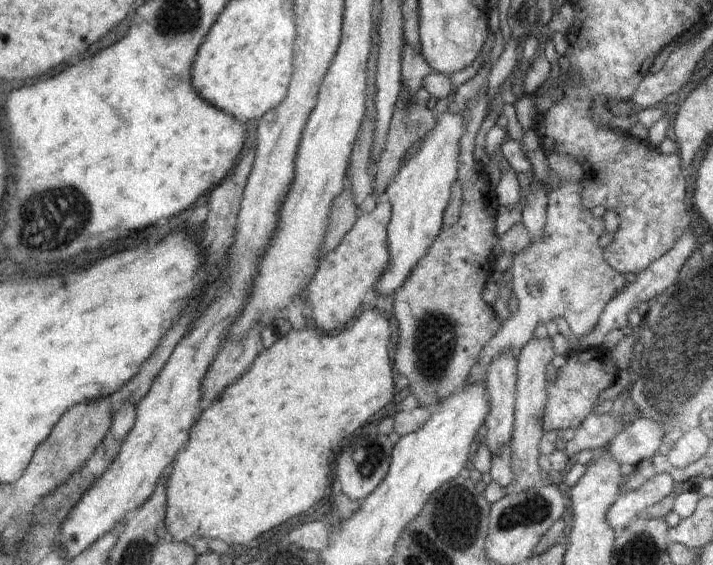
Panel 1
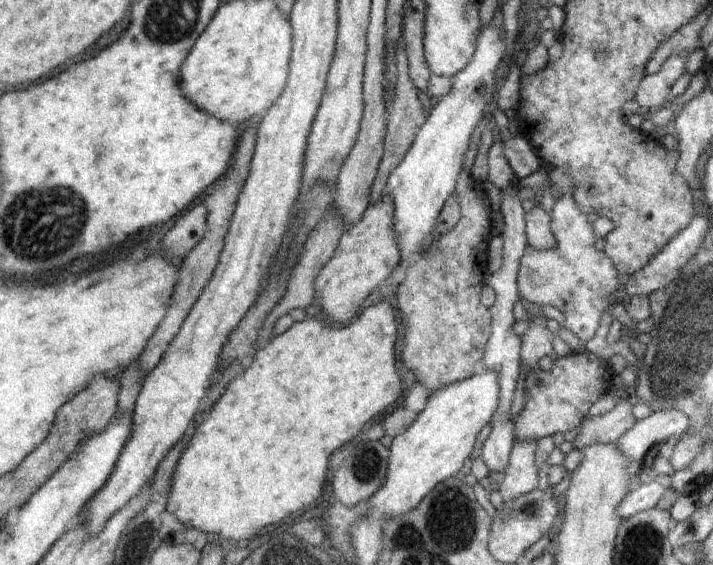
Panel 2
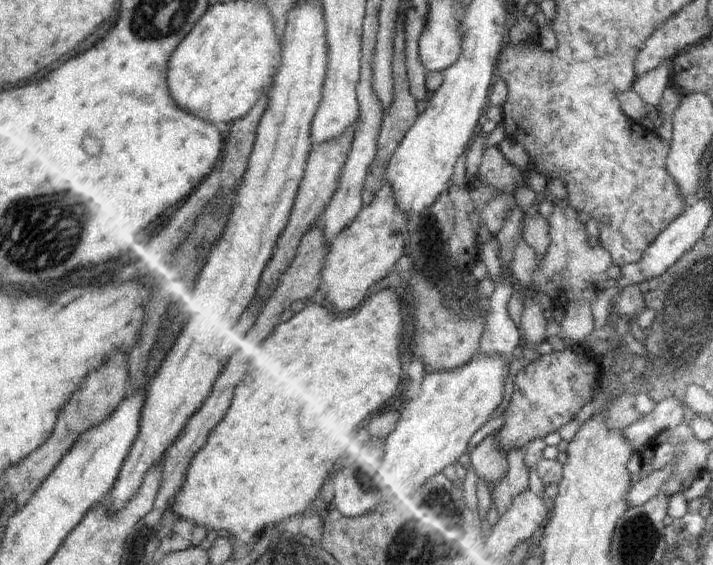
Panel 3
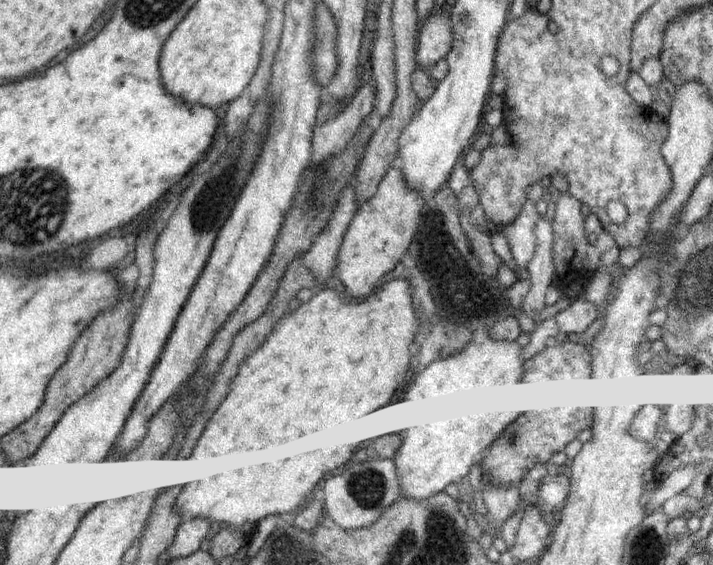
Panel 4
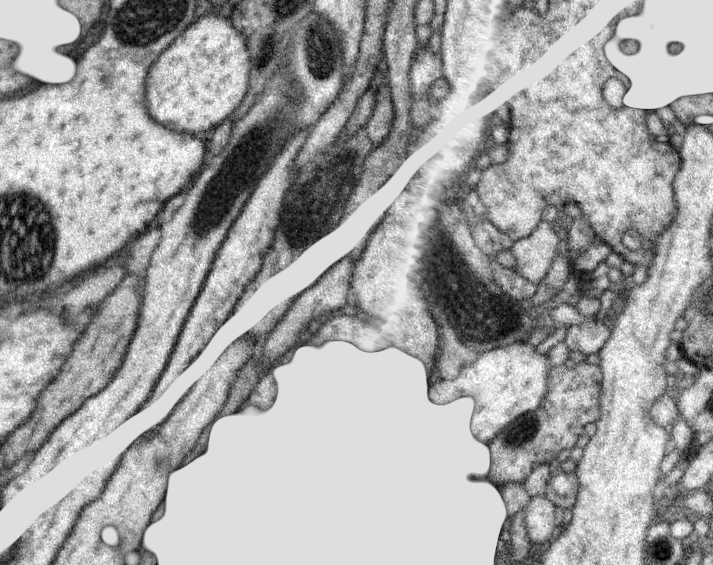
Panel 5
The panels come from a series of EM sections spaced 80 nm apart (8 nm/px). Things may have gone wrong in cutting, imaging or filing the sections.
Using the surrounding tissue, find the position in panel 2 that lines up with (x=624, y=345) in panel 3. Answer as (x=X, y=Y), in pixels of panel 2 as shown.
(x=629, y=349)

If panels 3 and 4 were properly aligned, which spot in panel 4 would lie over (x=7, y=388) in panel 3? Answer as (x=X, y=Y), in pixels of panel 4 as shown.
(x=0, y=367)

